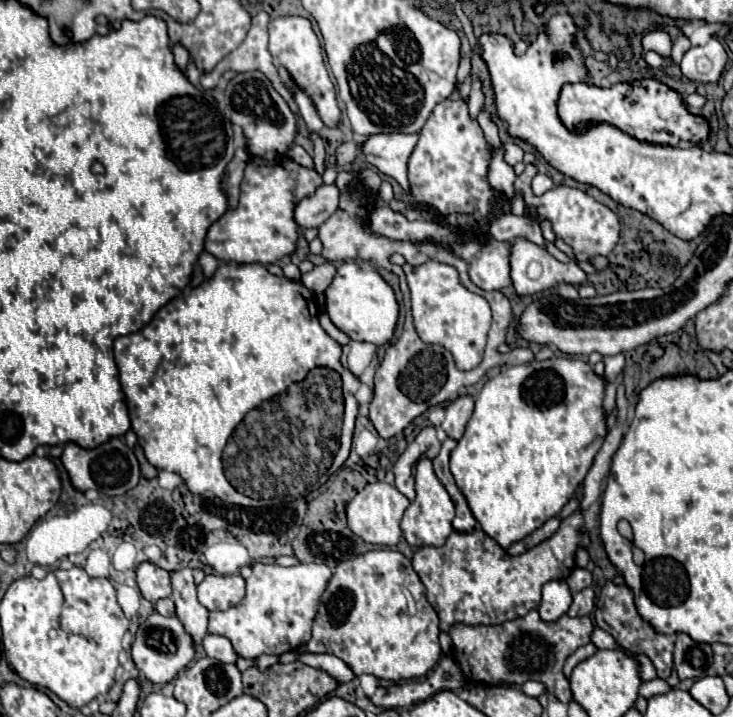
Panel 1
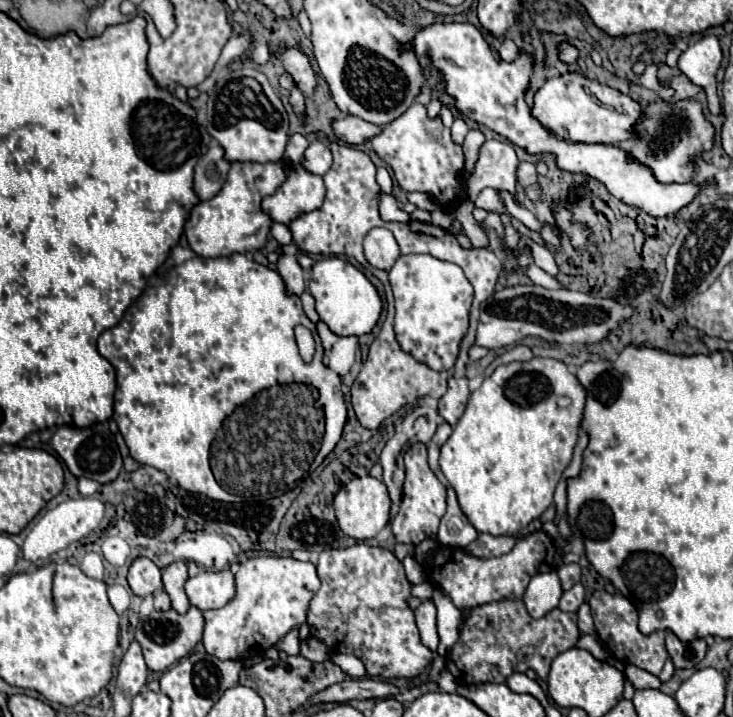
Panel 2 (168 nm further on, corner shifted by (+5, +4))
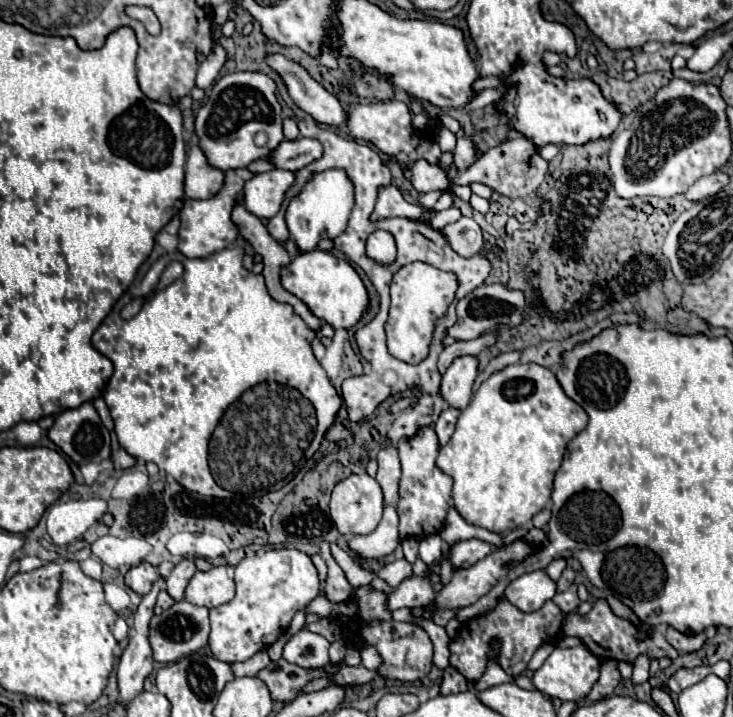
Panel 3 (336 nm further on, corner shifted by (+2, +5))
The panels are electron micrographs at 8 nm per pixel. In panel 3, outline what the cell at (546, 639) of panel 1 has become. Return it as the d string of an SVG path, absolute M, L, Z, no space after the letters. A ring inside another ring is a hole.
M502 598L498 602L498 606L494 610L490 610L488 614L476 616L462 624L462 628L450 642L450 666L454 666L468 682L476 682L486 668L488 642L492 638L498 638L502 644L500 656L498 656L500 666L504 668L506 674L520 676L526 670L532 654L544 642L554 642L558 638L562 620L564 620L564 612L552 600L548 600L540 610L526 614L526 612L520 612L518 608L514 608L506 598Z

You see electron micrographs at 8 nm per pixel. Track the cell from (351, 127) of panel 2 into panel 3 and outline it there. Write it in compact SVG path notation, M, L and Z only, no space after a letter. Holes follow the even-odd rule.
M282 54L266 56L266 64L280 74L294 104L310 114L316 122L344 124L346 112L340 102L328 90L324 90L300 64Z

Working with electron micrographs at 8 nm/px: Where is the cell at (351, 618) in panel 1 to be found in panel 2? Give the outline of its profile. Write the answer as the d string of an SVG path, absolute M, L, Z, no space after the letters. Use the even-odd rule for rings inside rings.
M357 543L345 549L329 549L319 555L317 573L321 579L321 589L311 599L307 611L311 637L319 639L335 653L347 653L361 659L369 677L411 679L417 677L431 663L433 653L421 643L421 635L415 623L415 611L409 607L411 583L405 577L403 563L389 549L371 547L365 543Z

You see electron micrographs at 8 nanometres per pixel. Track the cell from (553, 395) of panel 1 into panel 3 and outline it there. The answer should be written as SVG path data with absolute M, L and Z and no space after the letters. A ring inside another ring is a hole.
M514 364L492 374L462 410L452 438L440 448L436 458L436 466L454 480L452 500L458 514L466 522L496 534L528 524L550 500L552 482L562 464L566 446L586 424L588 416L584 408L562 392L556 376L548 368L538 364Z

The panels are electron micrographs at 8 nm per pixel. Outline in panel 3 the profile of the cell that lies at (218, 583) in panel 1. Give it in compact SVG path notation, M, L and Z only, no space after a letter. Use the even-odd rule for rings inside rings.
M216 566L208 572L196 572L192 580L186 586L186 600L196 604L196 606L206 606L206 608L216 608L220 604L226 604L234 598L234 580L228 576L226 566Z

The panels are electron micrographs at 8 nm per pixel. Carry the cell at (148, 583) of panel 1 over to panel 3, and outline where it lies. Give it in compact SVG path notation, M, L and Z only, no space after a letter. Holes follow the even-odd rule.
M142 562L140 566L130 568L124 578L126 578L126 586L130 586L136 594L148 594L152 584L160 578L160 574L158 574L156 566Z

